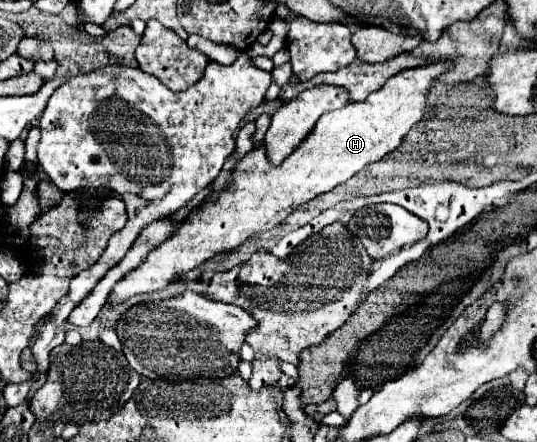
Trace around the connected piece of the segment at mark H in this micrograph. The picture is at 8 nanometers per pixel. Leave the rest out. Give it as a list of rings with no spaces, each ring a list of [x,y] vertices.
[[[441,63],[401,71],[381,89],[373,91],[365,103],[349,103],[343,109],[325,113],[305,143],[301,143],[281,167],[267,163],[263,145],[251,149],[237,163],[229,187],[225,187],[223,193],[205,199],[169,239],[149,251],[133,271],[125,273],[111,289],[105,305],[121,305],[129,297],[165,289],[169,283],[183,279],[185,273],[217,253],[237,251],[249,237],[271,231],[297,207],[345,183],[365,165],[381,161],[401,145],[407,131],[425,115],[425,93],[439,75]]]

